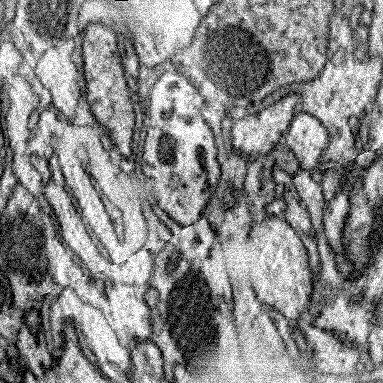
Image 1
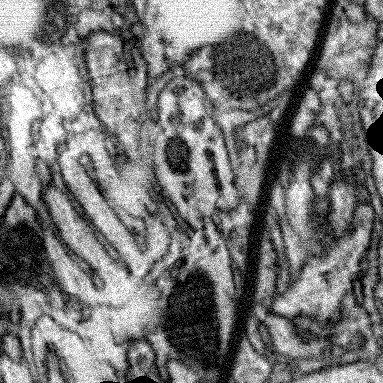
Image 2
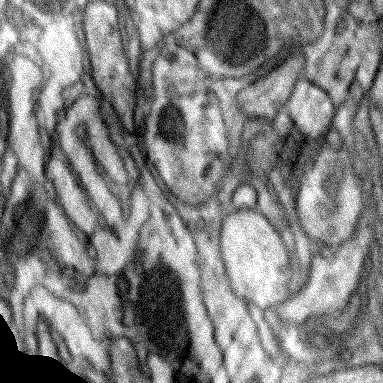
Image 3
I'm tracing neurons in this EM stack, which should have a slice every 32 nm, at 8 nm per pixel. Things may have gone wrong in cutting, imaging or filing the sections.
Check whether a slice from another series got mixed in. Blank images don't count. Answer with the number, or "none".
none

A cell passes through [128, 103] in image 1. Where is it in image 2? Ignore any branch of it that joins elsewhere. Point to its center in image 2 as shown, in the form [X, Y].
[115, 108]

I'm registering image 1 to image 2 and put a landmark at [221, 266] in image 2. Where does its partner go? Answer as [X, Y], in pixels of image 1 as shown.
[216, 268]

